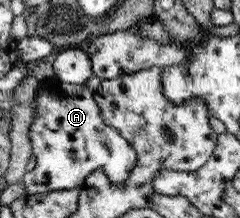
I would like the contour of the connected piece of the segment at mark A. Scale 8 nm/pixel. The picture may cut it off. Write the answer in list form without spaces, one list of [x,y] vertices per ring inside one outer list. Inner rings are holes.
[[[55,75],[40,83],[36,107],[37,118],[33,120],[28,133],[37,164],[31,172],[25,173],[23,182],[25,194],[48,195],[50,192],[78,189],[96,170],[107,173],[108,177],[111,169],[113,173],[121,173],[121,181],[126,181],[131,174],[131,167],[136,167],[136,151],[128,143],[128,139],[121,137],[120,132],[109,127],[105,122],[95,95],[91,95],[91,90],[85,84],[65,83]]]

